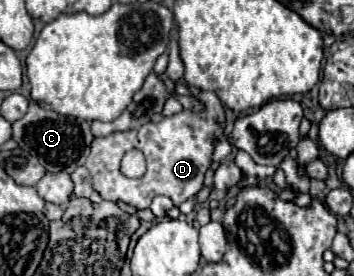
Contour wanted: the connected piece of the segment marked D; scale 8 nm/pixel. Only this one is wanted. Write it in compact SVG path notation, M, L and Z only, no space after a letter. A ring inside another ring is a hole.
M202 91L196 98L203 104L202 111L198 113L182 109L180 113L164 117L158 123L146 123L140 129L116 131L94 139L90 157L84 165L92 175L94 191L98 191L106 201L122 201L136 209L148 209L156 195L168 195L174 205L194 197L204 187L204 175L212 165L214 147L224 139L226 127L224 105L216 93ZM130 149L140 149L146 157L148 169L140 179L128 179L120 173L120 159Z

